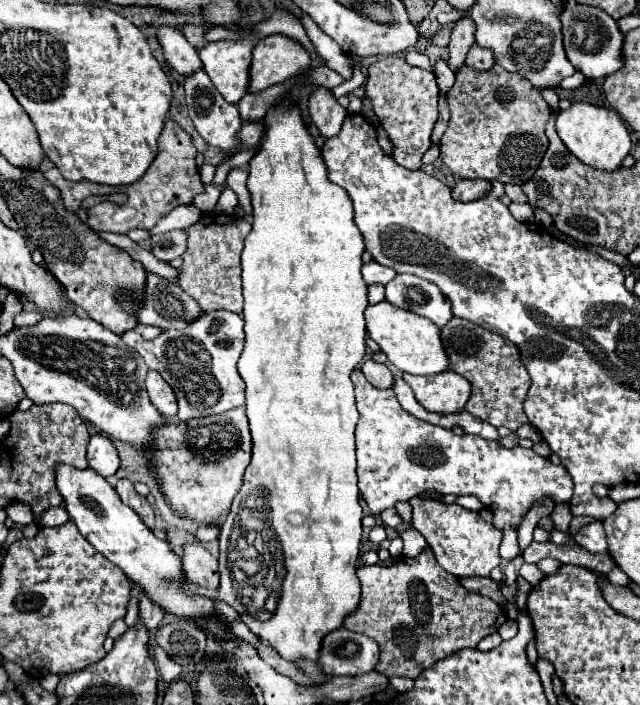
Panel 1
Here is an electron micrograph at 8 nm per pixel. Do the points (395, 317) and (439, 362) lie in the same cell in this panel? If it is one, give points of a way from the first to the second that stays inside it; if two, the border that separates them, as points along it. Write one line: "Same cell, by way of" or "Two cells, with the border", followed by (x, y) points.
Same cell, by way of (414, 341)

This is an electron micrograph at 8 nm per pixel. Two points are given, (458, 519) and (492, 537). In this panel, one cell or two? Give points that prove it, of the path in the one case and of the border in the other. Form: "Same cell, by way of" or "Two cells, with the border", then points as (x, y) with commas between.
Same cell, by way of (477, 526)

